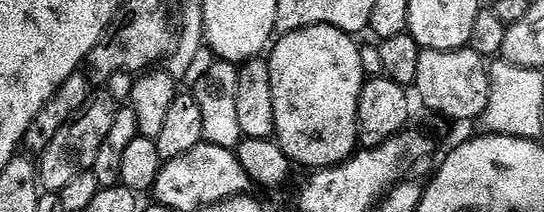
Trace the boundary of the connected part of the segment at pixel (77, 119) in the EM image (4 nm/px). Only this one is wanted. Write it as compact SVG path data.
M89 100L87 105L73 113L61 125L55 135L47 138L43 146L45 149L41 151L40 161L38 160L38 185L44 193L59 194L60 189L66 187L70 179L74 179L74 175L91 170L95 166L96 156L110 131L114 116L114 109L111 109L113 106L105 101Z

